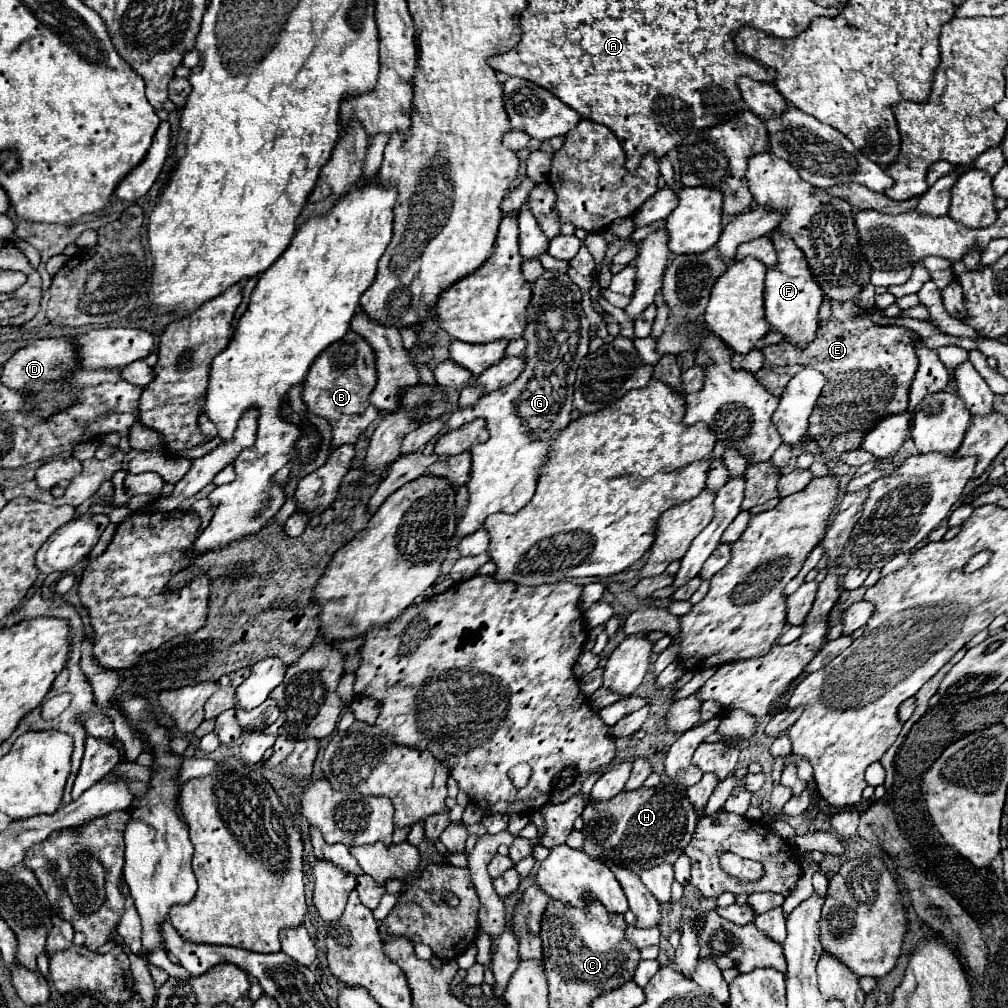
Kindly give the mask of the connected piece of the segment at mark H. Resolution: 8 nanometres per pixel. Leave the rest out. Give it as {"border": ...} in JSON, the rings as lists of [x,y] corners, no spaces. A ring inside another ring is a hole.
{"border":[[[662,781],[656,787],[622,791],[608,801],[590,801],[582,819],[582,833],[586,837],[584,851],[596,859],[608,857],[634,873],[662,863],[676,863],[698,825],[694,805],[684,795],[684,787],[672,781]]]}

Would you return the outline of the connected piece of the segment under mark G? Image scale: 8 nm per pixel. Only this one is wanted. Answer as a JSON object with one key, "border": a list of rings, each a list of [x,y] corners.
{"border":[[[544,271],[540,281],[532,283],[532,299],[528,305],[528,327],[524,331],[524,339],[528,341],[528,347],[524,351],[526,357],[526,369],[524,373],[508,387],[496,389],[492,393],[486,393],[478,399],[472,407],[460,407],[452,413],[452,417],[446,423],[448,429],[462,427],[468,421],[474,421],[478,417],[488,421],[490,439],[480,445],[472,445],[472,469],[468,477],[468,505],[458,515],[456,531],[454,535],[458,539],[464,539],[466,535],[476,533],[488,515],[492,513],[516,513],[524,503],[528,503],[536,489],[536,477],[540,467],[544,465],[544,459],[550,451],[552,441],[556,435],[572,421],[570,413],[574,409],[572,405],[572,393],[574,393],[574,381],[576,381],[576,369],[582,361],[582,357],[588,353],[590,345],[590,323],[582,311],[582,291],[576,283],[570,281],[568,275]]]}

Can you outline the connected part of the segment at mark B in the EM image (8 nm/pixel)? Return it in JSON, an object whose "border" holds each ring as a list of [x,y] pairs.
{"border":[[[348,331],[340,341],[332,343],[308,369],[302,385],[302,401],[310,413],[324,417],[332,425],[332,447],[356,443],[360,433],[378,417],[376,407],[370,405],[368,395],[376,387],[376,355],[372,347],[354,331]]]}

